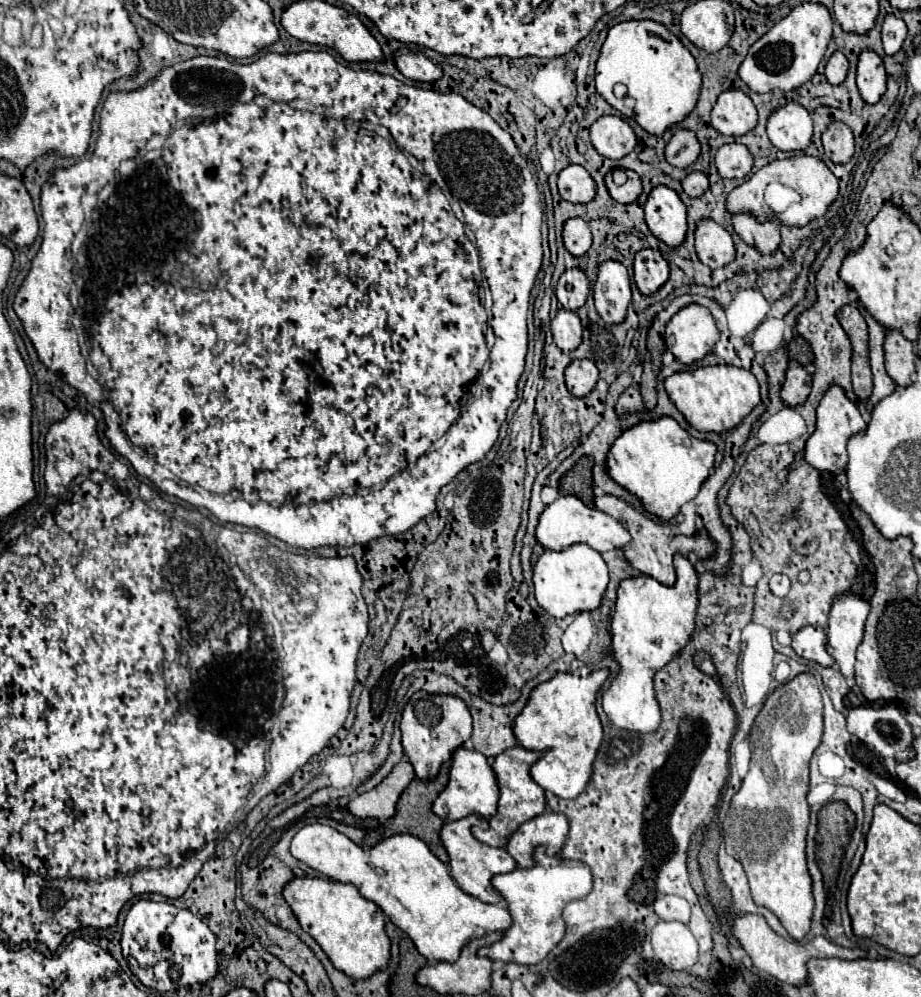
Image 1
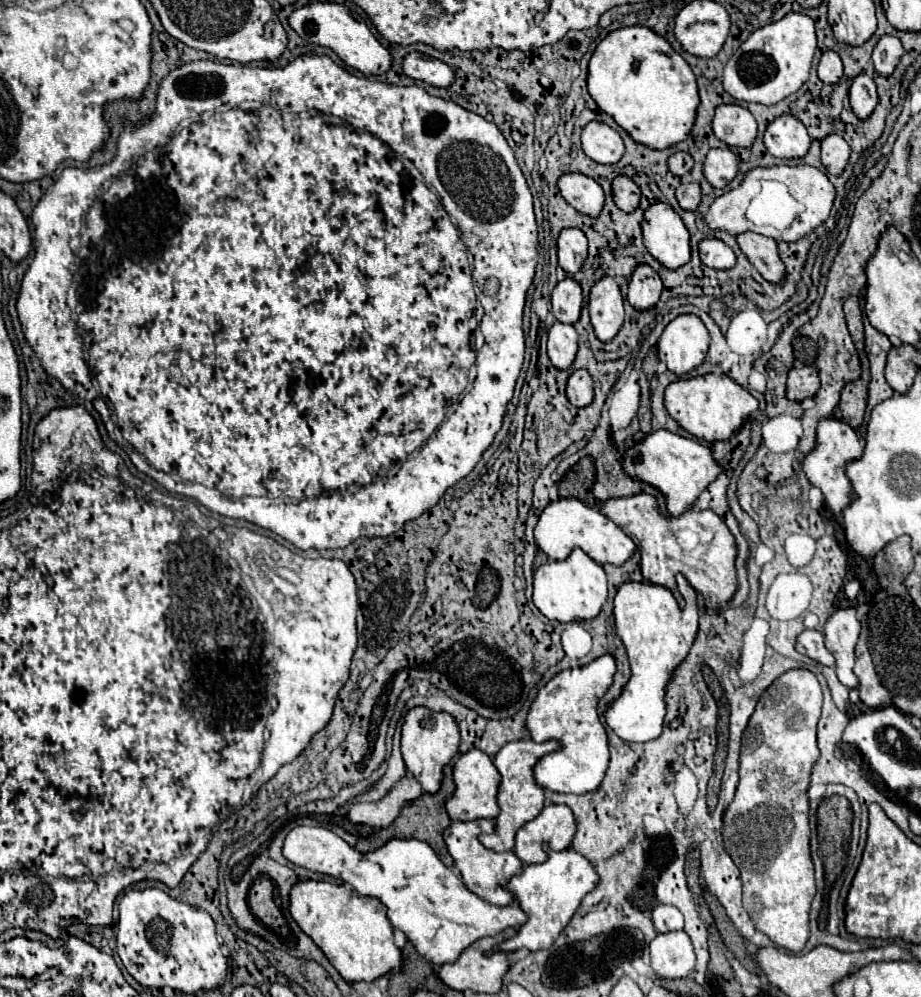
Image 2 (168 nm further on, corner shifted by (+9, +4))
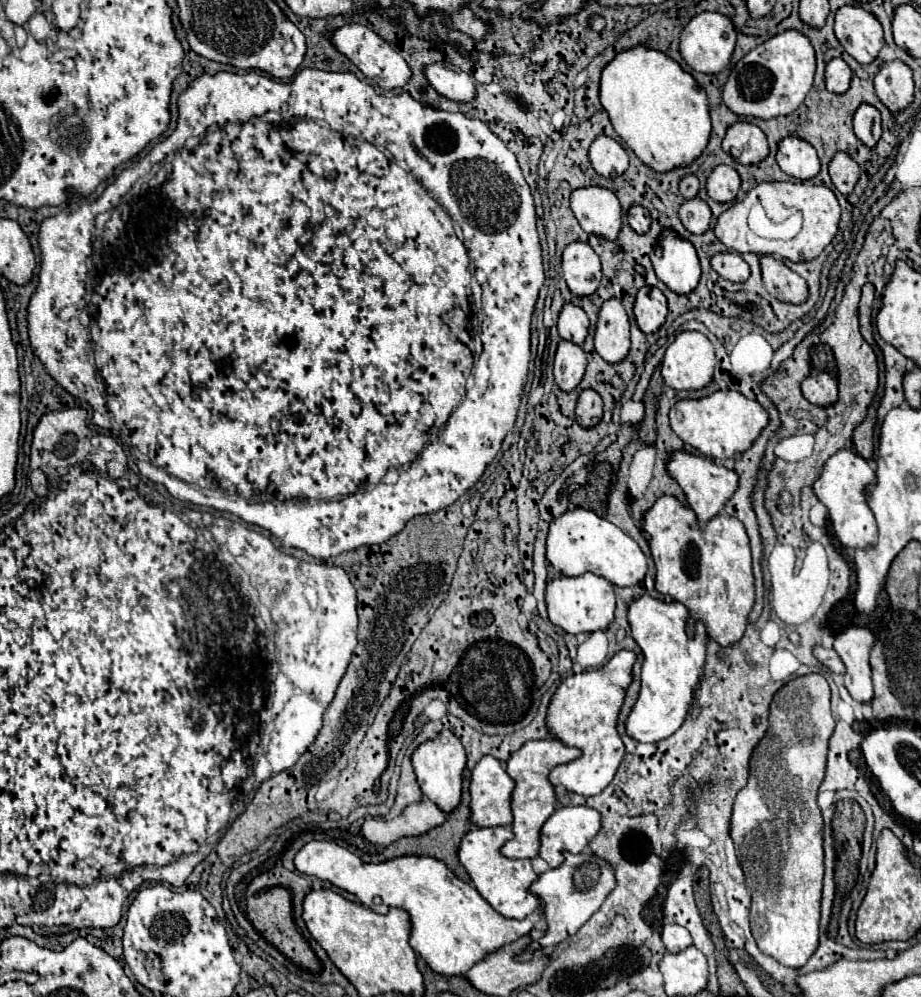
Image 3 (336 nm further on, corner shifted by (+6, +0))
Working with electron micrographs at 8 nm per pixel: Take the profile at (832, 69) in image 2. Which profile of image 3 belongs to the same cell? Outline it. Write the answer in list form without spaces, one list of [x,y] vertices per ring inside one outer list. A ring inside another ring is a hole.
[[[833,58],[825,68],[825,84],[829,92],[843,94],[849,88],[851,82],[851,70],[841,58]]]

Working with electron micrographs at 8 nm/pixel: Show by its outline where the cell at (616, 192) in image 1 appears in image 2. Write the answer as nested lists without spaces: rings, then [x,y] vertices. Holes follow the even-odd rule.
[[[618,176],[618,178],[614,178],[612,190],[614,190],[614,202],[620,210],[634,212],[640,206],[640,196],[642,194],[640,194],[634,180],[630,180],[626,176]]]

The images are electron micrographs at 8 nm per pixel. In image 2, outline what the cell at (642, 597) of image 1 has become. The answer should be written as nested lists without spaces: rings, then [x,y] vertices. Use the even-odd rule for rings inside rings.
[[[682,574],[676,576],[676,582],[678,592],[684,598],[682,608],[668,588],[644,582],[620,586],[614,598],[616,630],[626,646],[632,678],[624,686],[622,696],[608,708],[606,724],[626,742],[648,742],[662,734],[666,686],[672,680],[674,670],[686,660],[698,632],[698,596]]]

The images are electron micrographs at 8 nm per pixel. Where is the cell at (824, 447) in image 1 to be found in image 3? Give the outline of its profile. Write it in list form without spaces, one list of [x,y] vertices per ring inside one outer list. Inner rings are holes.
[[[853,448],[837,450],[823,466],[821,476],[813,484],[813,492],[817,498],[829,508],[829,518],[833,530],[845,548],[867,546],[877,540],[877,524],[871,508],[865,502],[865,486],[875,482],[875,470],[869,460],[859,456]]]

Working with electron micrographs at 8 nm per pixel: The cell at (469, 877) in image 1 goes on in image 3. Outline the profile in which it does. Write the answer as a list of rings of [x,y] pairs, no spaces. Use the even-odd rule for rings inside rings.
[[[473,826],[461,840],[459,846],[459,860],[465,866],[467,874],[471,876],[473,886],[477,892],[505,918],[521,920],[533,910],[541,906],[541,900],[529,894],[531,882],[537,880],[537,874],[531,868],[531,860],[511,860],[499,852],[499,848],[513,838],[511,828],[497,826],[497,828],[479,828]]]

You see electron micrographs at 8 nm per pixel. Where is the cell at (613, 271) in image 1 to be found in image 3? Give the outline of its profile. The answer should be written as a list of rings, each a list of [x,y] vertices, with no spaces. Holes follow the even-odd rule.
[[[617,298],[603,302],[595,328],[595,350],[607,362],[619,362],[629,352],[629,318]]]

